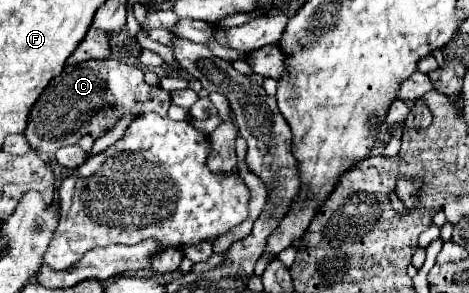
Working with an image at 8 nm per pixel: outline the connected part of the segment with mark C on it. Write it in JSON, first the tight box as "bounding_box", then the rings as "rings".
{"bounding_box":[24,61,170,153],"rings":[[[84,61],[78,65],[66,65],[66,69],[50,81],[40,99],[30,111],[28,127],[24,131],[34,151],[54,153],[62,145],[74,145],[82,135],[100,137],[120,117],[142,115],[154,111],[166,115],[170,107],[170,95],[162,87],[150,87],[144,83],[142,69],[126,61]]]}

